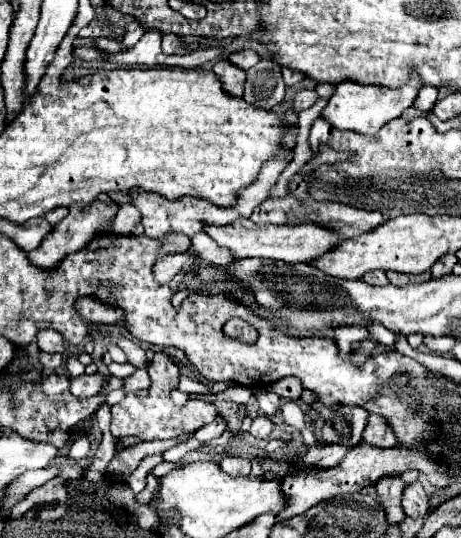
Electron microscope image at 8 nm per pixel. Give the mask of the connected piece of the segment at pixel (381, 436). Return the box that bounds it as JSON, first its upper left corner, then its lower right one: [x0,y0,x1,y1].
[362,414,396,446]

